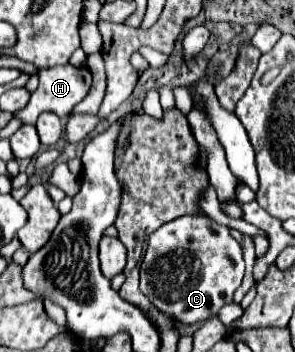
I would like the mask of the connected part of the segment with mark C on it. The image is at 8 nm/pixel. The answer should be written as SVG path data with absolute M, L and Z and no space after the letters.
M186 214L172 222L166 222L148 236L148 248L140 264L140 290L150 298L152 306L174 318L176 324L192 326L214 316L224 304L232 302L234 290L240 286L244 276L242 248L230 234L230 228L216 224L208 216Z

